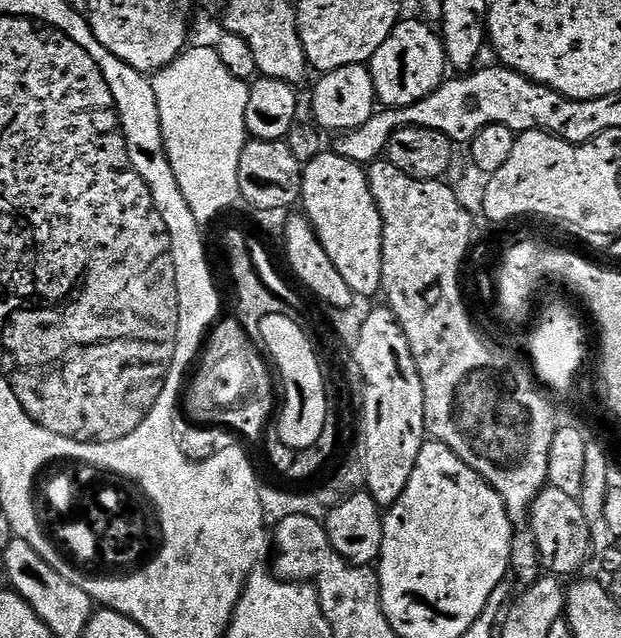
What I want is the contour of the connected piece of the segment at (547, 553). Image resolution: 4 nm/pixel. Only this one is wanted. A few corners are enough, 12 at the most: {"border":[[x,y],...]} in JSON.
{"border":[[550,484],[530,538],[545,571],[579,575],[594,550],[579,498]]}

